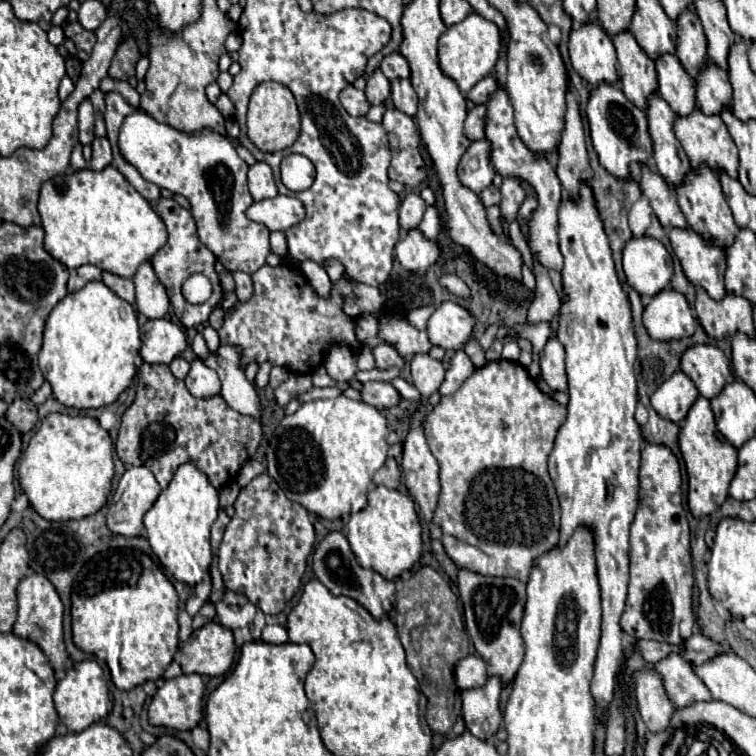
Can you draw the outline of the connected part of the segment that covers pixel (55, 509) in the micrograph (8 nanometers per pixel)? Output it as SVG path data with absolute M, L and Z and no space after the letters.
M50 413L32 435L30 445L22 453L18 461L18 483L26 497L30 499L30 507L48 521L70 521L94 515L108 499L114 477L112 465L112 441L110 435L98 425L96 419L86 415L62 415Z

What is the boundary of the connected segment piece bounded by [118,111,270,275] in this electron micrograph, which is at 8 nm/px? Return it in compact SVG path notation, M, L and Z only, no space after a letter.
M136 111L124 119L118 145L124 159L132 163L146 181L172 193L180 193L190 201L198 239L228 271L244 271L252 275L266 263L266 255L270 253L270 231L266 225L246 217L246 209L254 203L246 183L248 165L238 157L236 149L224 135L212 131L188 135Z

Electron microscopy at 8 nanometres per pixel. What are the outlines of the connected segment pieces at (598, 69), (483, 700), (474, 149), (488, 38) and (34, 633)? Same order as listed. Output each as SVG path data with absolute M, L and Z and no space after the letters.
M596 21L572 27L568 51L572 67L590 87L618 81L612 39Z
M488 677L484 687L466 689L461 692L462 717L466 729L478 739L492 739L502 723L500 711L500 677Z
M488 139L474 141L458 165L460 181L476 193L480 193L484 187L492 183L494 167L490 161L490 151L492 151L492 143Z
M470 13L464 21L448 27L438 39L438 59L442 71L452 77L462 93L468 93L484 75L488 75L500 55L500 29L496 23L478 13Z
M32 573L28 577L24 577L18 585L18 619L14 623L12 633L16 637L22 639L32 639L48 657L52 669L56 673L64 671L64 663L66 663L66 647L64 647L64 639L62 639L62 601L54 589L54 585L38 573Z

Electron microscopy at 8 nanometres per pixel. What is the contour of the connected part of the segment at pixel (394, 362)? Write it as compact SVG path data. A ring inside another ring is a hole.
M378 345L374 351L374 359L376 359L376 367L380 369L388 369L388 367L404 367L404 357L392 347L392 345Z

